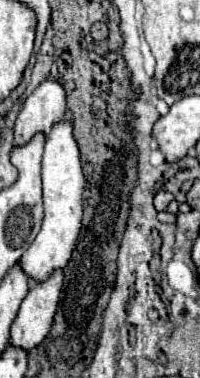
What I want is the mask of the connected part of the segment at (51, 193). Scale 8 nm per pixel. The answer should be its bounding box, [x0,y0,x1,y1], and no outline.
[20,120,84,284]

